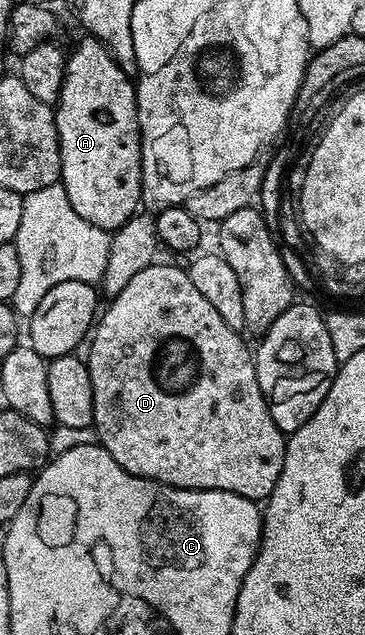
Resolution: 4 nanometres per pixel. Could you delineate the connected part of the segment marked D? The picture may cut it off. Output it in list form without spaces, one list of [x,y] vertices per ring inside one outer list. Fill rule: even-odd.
[[[157,262],[146,270],[134,274],[130,282],[126,282],[126,290],[111,297],[108,309],[103,309],[91,337],[92,349],[86,355],[86,363],[90,370],[90,382],[94,386],[94,418],[92,423],[96,429],[96,439],[100,447],[105,448],[126,470],[135,476],[147,480],[157,480],[175,488],[221,488],[224,492],[233,492],[242,498],[250,498],[257,502],[267,501],[274,490],[284,465],[285,433],[278,430],[274,418],[270,418],[268,400],[262,394],[256,377],[256,361],[251,347],[244,345],[241,333],[237,329],[226,326],[222,322],[218,310],[198,294],[194,282],[190,282],[187,271],[183,267],[175,268],[172,264]]]

